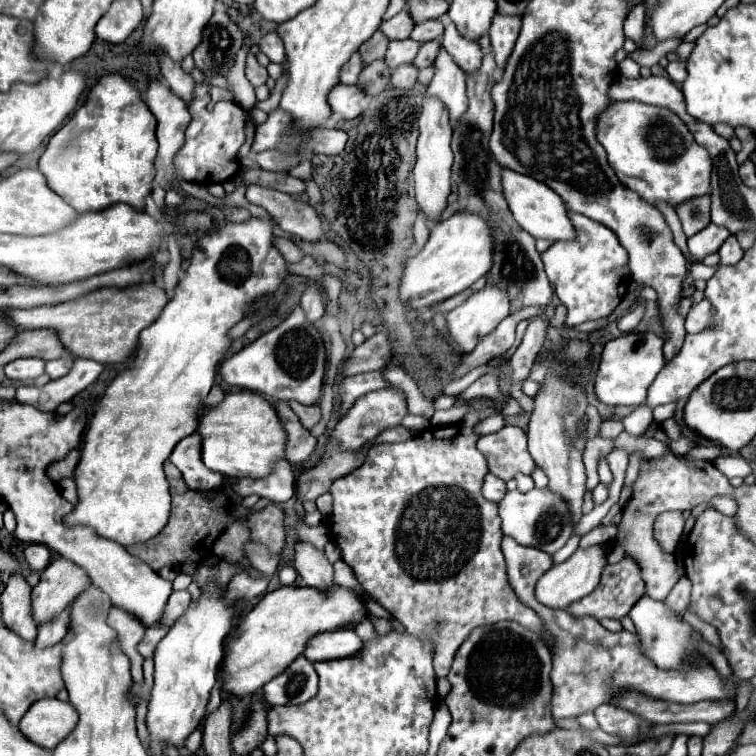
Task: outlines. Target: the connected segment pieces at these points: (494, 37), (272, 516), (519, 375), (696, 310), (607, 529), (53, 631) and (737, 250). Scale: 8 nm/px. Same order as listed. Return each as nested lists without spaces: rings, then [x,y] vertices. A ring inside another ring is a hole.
[[[502,13],[494,15],[492,27],[490,27],[490,43],[494,49],[498,71],[504,69],[506,59],[512,53],[518,33],[520,33],[520,17],[518,15],[502,15]]]
[[[268,505],[262,511],[248,517],[250,537],[254,541],[264,543],[270,553],[280,553],[286,545],[286,531],[284,531],[284,513],[278,505]]]
[[[536,317],[528,323],[526,335],[520,343],[520,347],[516,349],[516,353],[510,359],[512,365],[512,381],[524,381],[530,375],[532,363],[536,359],[536,353],[540,351],[542,343],[544,343],[544,335],[546,335],[546,321]]]
[[[702,299],[700,303],[692,305],[686,317],[686,331],[688,333],[700,333],[712,323],[712,305],[708,299]]]
[[[600,525],[594,527],[590,533],[586,533],[580,541],[580,547],[590,547],[590,545],[604,545],[614,541],[618,535],[618,525]]]
[[[68,605],[62,613],[52,617],[52,621],[46,621],[44,625],[38,627],[38,637],[36,637],[38,647],[54,645],[68,633],[68,629],[70,629],[70,611],[72,611],[72,605]]]
[[[730,235],[730,237],[722,243],[722,247],[718,249],[718,255],[720,255],[720,263],[722,263],[722,265],[736,265],[736,263],[742,259],[744,251],[742,251],[740,243],[736,241],[736,237]]]

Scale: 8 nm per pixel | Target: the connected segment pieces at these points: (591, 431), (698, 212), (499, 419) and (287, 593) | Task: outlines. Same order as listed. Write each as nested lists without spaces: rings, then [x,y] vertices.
[[[591,406],[587,407],[586,415],[589,418],[589,423],[587,426],[587,438],[590,439],[597,436],[602,424],[602,419],[598,415],[597,410]]]
[[[710,195],[694,197],[686,203],[682,203],[680,207],[676,207],[676,213],[682,221],[684,233],[688,237],[692,237],[694,233],[702,231],[710,223]]]
[[[498,413],[498,415],[492,415],[492,417],[484,419],[484,421],[480,421],[480,423],[476,425],[476,431],[478,431],[480,435],[488,435],[488,433],[494,433],[494,431],[498,431],[498,429],[502,429],[502,427],[504,427],[504,417]]]
[[[280,587],[266,593],[250,613],[240,617],[238,627],[226,637],[226,655],[218,671],[222,691],[234,697],[254,695],[304,651],[310,637],[322,631],[352,627],[364,617],[364,611],[358,595],[344,587],[334,587],[332,593],[320,593],[308,587]]]

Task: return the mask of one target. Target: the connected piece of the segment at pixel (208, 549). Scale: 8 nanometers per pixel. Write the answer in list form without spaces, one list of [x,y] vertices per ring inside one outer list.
[[[164,463],[166,477],[170,481],[170,495],[172,495],[172,511],[170,511],[170,521],[166,527],[156,535],[152,541],[144,543],[134,543],[128,547],[132,555],[148,563],[154,571],[160,571],[166,563],[170,561],[202,561],[212,555],[212,545],[220,533],[224,533],[226,525],[234,521],[234,517],[226,511],[228,497],[226,495],[216,495],[214,499],[204,499],[200,493],[188,489],[188,485],[182,479],[182,473],[170,463]]]

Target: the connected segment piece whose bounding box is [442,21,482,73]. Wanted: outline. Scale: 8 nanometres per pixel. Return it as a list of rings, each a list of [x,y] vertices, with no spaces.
[[[450,21],[446,23],[446,31],[442,35],[442,45],[450,53],[450,57],[456,61],[456,65],[460,65],[460,69],[464,69],[464,73],[474,73],[476,69],[480,69],[480,65],[482,65],[480,45],[476,41],[464,39]]]

